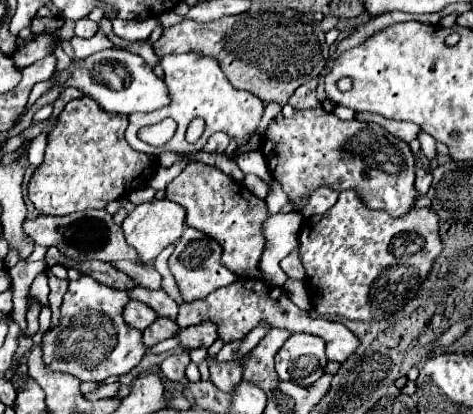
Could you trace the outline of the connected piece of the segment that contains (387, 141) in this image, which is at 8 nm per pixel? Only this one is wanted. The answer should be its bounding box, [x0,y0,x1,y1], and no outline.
[262,107,416,217]

